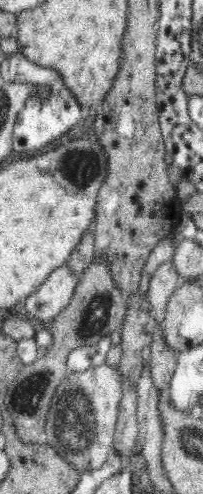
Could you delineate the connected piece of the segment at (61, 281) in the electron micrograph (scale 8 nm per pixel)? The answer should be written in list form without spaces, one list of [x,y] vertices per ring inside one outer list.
[[[68,263],[52,272],[44,285],[27,297],[26,316],[36,323],[52,321],[69,303],[78,284],[78,277],[69,269]]]

